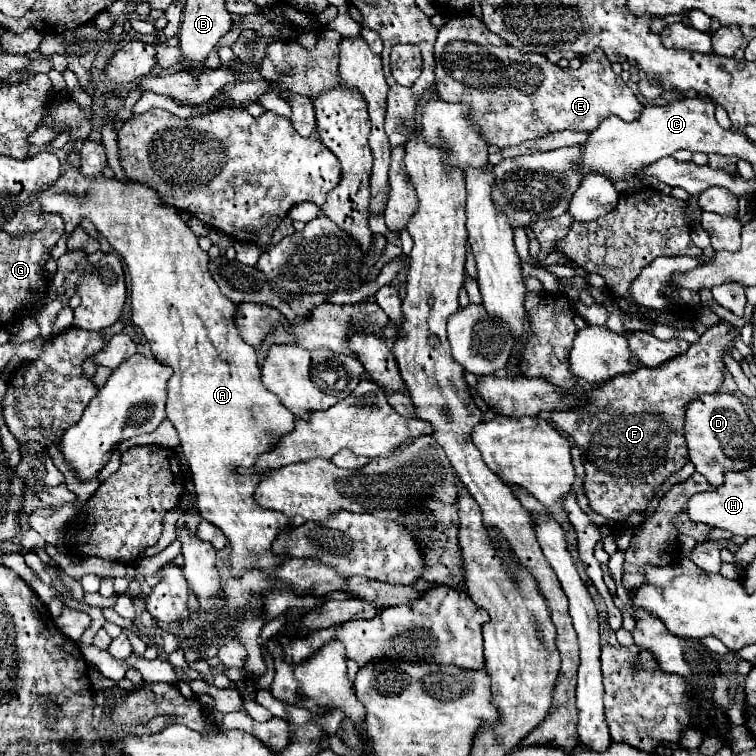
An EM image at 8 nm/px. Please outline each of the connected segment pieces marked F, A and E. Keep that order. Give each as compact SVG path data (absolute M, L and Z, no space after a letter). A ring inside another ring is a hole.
M719 322L711 326L701 338L689 346L687 352L667 360L657 368L637 368L635 372L627 372L625 376L615 376L607 382L601 382L591 388L575 386L569 390L575 398L579 398L579 406L571 406L567 410L553 410L551 422L565 434L569 434L577 448L581 450L581 460L585 466L585 482L583 490L589 500L593 512L605 516L609 522L627 520L631 512L645 510L651 498L661 490L661 486L685 466L689 460L687 444L683 436L685 426L685 408L691 400L697 400L701 394L717 392L723 382L723 360L721 354L729 352L727 344L733 340L737 328L727 322Z
M69 168L53 186L39 192L37 196L43 212L53 212L63 216L65 232L57 244L49 252L49 256L58 260L67 252L67 236L75 230L81 218L89 218L95 228L107 238L113 250L127 262L127 270L131 276L131 320L139 326L153 350L153 356L173 368L173 376L169 380L169 396L167 396L167 418L177 428L181 438L181 450L189 462L191 480L197 494L197 506L201 516L223 530L231 544L231 576L241 578L251 568L273 570L285 558L271 552L271 544L281 528L289 526L289 520L273 510L265 510L253 502L253 492L257 488L259 478L243 478L235 472L237 466L253 466L257 454L263 454L275 444L279 436L293 430L295 416L291 410L279 404L279 398L273 392L267 392L261 382L257 354L251 344L247 344L235 324L231 322L235 314L235 304L225 298L211 278L207 264L209 256L197 244L197 236L187 228L187 224L179 218L175 208L165 206L155 192L151 192L145 184L121 182L117 178L87 178L77 168Z
M475 16L451 18L439 30L435 40L435 84L439 100L465 104L469 108L469 124L479 128L483 140L487 144L495 144L497 148L515 146L559 130L593 132L599 122L611 114L623 118L625 122L633 122L643 110L643 104L637 100L633 90L611 70L611 62L603 56L603 52L587 54L579 70L561 68L543 54L515 52L515 48L505 44L503 38L495 36Z

